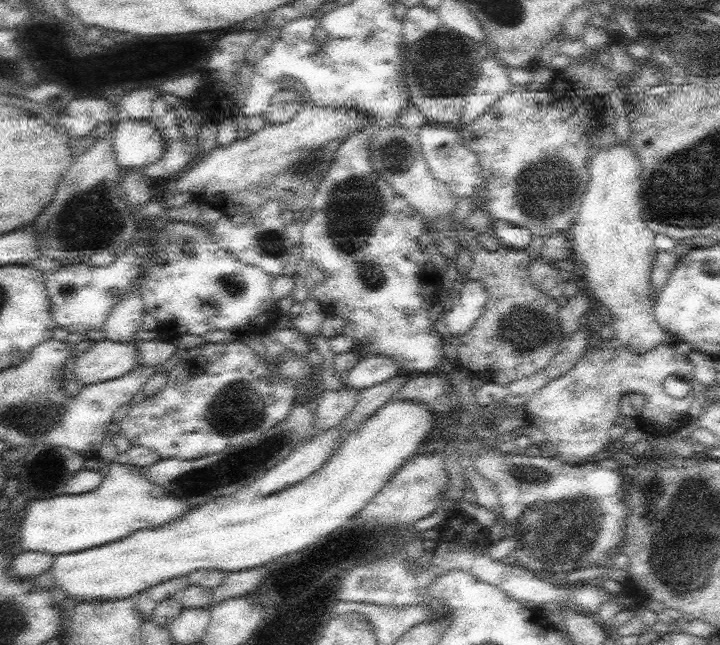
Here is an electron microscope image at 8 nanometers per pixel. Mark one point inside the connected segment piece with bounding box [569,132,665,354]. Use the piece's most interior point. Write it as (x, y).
(609, 236)

